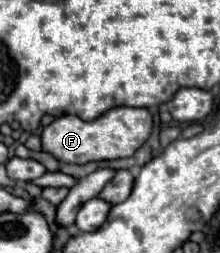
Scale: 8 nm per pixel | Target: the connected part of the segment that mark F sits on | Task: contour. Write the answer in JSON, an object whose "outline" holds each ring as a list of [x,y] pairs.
{"outline":[[[112,107],[94,121],[83,121],[74,115],[58,117],[42,131],[40,139],[42,139],[42,151],[54,155],[60,163],[84,165],[90,161],[122,159],[134,155],[136,149],[142,147],[144,141],[150,137],[150,131],[152,131],[152,115],[148,113],[148,109]]]}

